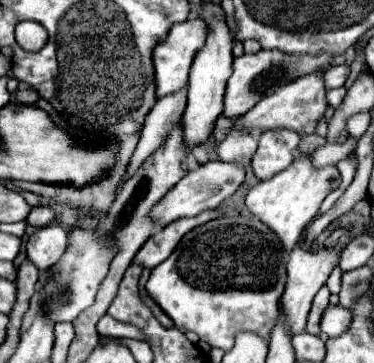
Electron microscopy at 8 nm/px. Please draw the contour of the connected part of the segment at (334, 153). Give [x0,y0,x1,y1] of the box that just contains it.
[312,136,356,166]

